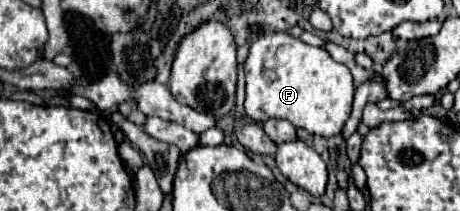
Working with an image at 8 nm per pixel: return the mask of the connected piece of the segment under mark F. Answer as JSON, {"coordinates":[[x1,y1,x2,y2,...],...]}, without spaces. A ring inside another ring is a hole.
{"coordinates":[[287,31,263,33,251,43,245,61,245,79,245,113,253,121,279,117,311,135,329,139,341,131,351,115,355,93,351,71,343,63,337,63,325,49,307,45]]}

